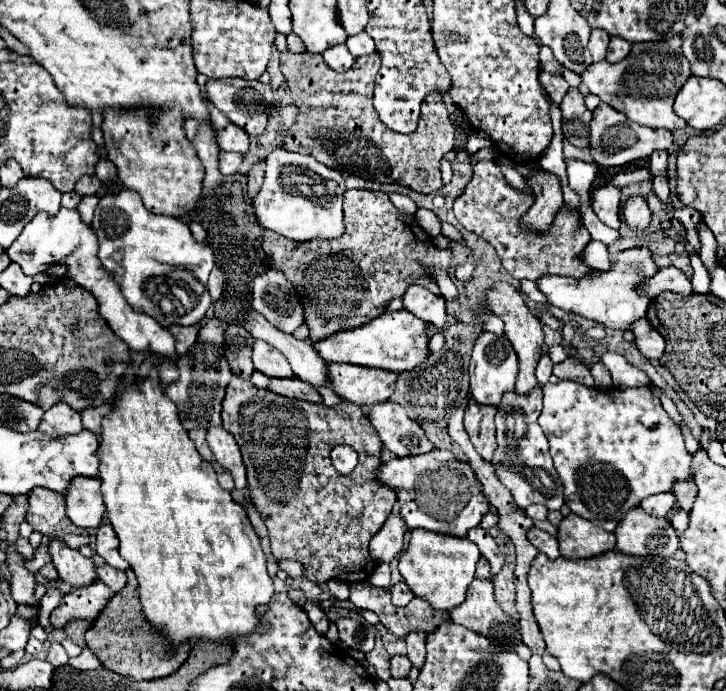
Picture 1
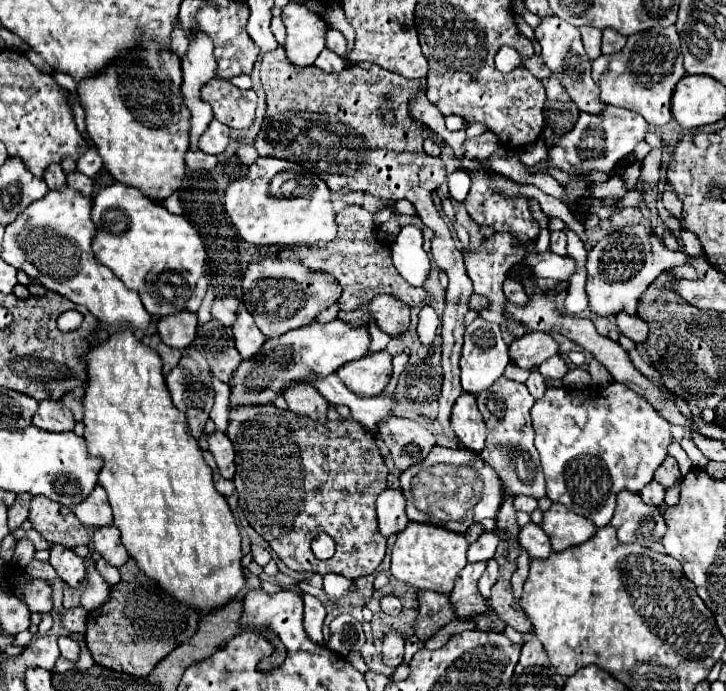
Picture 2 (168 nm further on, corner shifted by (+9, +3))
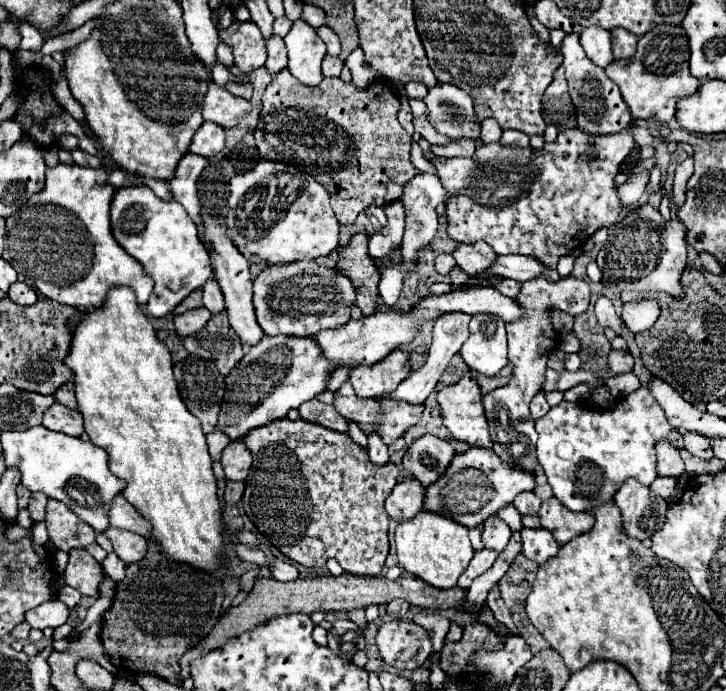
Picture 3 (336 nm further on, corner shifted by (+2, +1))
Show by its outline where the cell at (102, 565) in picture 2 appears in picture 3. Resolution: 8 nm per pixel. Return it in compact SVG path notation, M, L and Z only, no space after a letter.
M108 553L106 559L102 561L102 567L104 567L104 573L112 579L112 581L122 581L124 577L124 571L126 571L126 563L118 559L116 553Z

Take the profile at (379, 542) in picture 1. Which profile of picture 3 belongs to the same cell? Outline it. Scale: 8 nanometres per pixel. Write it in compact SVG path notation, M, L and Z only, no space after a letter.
M406 475L400 483L396 483L396 487L386 499L386 511L396 521L414 517L414 513L422 511L422 505L424 505L424 487L412 475Z

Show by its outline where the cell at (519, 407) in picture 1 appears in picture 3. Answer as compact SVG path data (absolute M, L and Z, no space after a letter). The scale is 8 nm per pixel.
M534 277L534 281L522 283L516 303L522 307L522 317L518 317L518 321L506 323L508 359L512 363L512 377L504 387L494 389L482 401L486 409L486 419L490 423L490 437L496 455L506 463L516 463L528 471L534 471L538 463L536 459L538 433L534 429L534 419L530 417L528 403L536 393L542 391L548 355L558 345L558 333L552 327L550 311L558 309L572 317L582 315L590 305L590 285L576 277L560 281L546 281L544 277Z

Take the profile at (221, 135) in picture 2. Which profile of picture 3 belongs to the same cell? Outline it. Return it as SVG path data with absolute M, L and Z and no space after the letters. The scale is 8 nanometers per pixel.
M202 123L202 127L196 131L196 135L190 141L188 153L214 157L222 149L224 149L224 129L214 123Z

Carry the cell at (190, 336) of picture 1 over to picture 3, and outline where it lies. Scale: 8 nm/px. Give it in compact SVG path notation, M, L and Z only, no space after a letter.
M198 307L194 311L186 311L182 315L176 315L174 317L174 323L176 323L176 331L180 337L188 337L188 335L194 335L198 333L210 319L210 311L204 309L204 307Z

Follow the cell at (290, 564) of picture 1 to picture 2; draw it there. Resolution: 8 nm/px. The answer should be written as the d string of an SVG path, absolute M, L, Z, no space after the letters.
M251 545L251 553L253 553L253 559L255 559L261 567L271 561L271 553L269 553L265 547L261 547L261 545Z

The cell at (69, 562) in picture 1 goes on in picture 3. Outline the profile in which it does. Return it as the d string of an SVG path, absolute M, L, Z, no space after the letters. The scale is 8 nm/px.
M74 549L70 551L70 561L64 571L64 581L66 585L74 587L82 595L96 597L98 587L104 581L104 571L102 565L86 551L86 549Z

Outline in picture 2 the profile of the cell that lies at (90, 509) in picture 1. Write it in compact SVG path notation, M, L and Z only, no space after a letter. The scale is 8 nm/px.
M95 485L91 495L87 495L87 499L83 499L83 503L75 503L73 513L87 527L113 525L111 505L109 505L107 493L103 491L101 485Z

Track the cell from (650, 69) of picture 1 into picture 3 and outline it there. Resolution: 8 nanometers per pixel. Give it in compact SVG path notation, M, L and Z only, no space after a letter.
M656 25L640 37L636 55L610 63L606 67L606 75L620 87L620 93L628 103L634 119L652 119L668 123L674 119L676 103L682 97L690 97L700 87L700 81L688 71L688 59L690 49L684 29L680 25Z

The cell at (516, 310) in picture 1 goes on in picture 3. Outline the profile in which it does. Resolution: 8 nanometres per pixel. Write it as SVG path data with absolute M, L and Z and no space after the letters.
M478 241L472 245L458 245L452 257L456 259L456 265L462 271L466 271L468 275L478 275L490 267L490 263L496 259L496 253L492 251L490 245Z

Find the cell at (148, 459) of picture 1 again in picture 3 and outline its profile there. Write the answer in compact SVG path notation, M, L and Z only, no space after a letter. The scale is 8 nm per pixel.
M110 289L106 305L92 309L76 323L66 365L74 373L76 401L84 417L84 429L90 441L108 453L110 471L126 481L126 489L122 491L126 501L152 523L152 539L160 543L164 555L174 561L184 561L204 571L216 569L224 557L224 523L206 435L198 425L198 417L194 417L180 399L170 351L158 341L152 323L134 301L134 289Z

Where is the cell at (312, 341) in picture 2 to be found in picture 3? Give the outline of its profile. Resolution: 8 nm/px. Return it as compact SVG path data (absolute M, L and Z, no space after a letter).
M264 335L226 377L226 393L216 429L226 433L230 441L240 441L250 429L270 425L270 421L286 417L290 409L298 409L302 403L322 393L332 371L334 365L326 361L320 347L310 337Z

